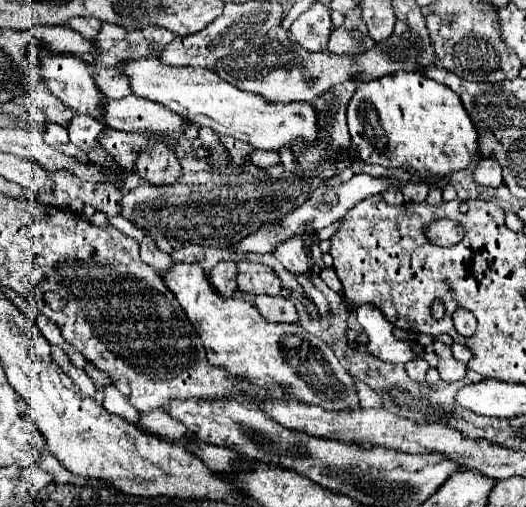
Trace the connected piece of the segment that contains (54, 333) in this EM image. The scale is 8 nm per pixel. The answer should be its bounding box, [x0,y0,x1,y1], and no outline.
[35,315,69,351]

